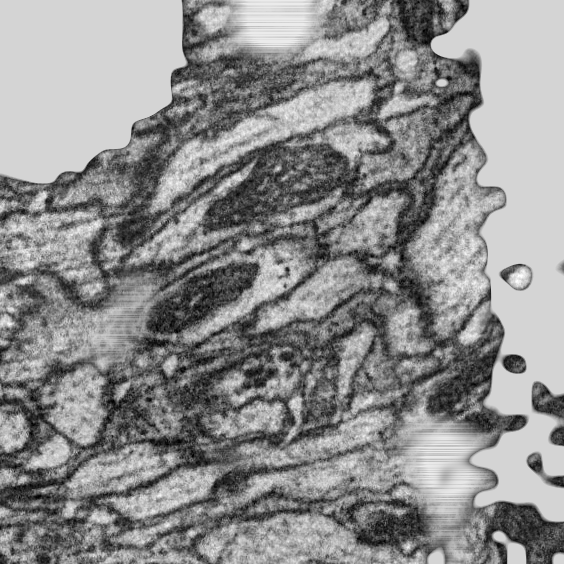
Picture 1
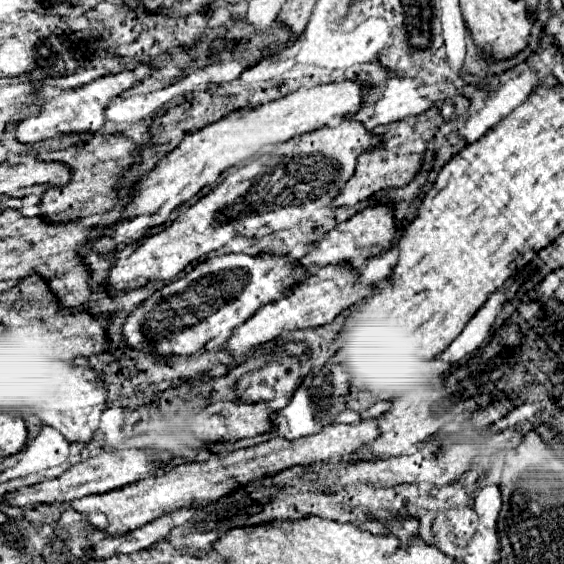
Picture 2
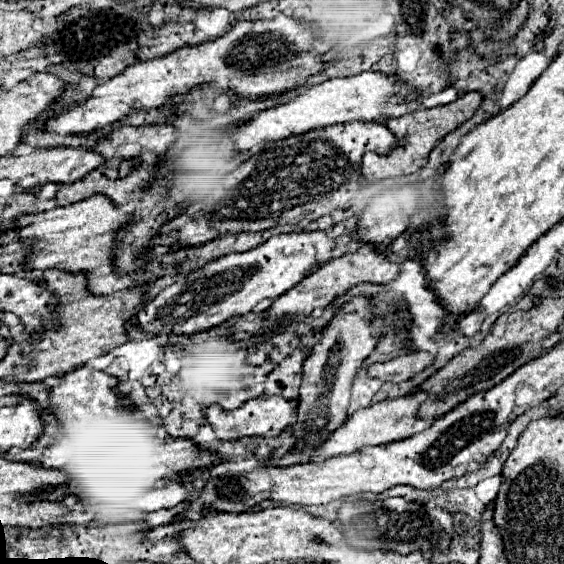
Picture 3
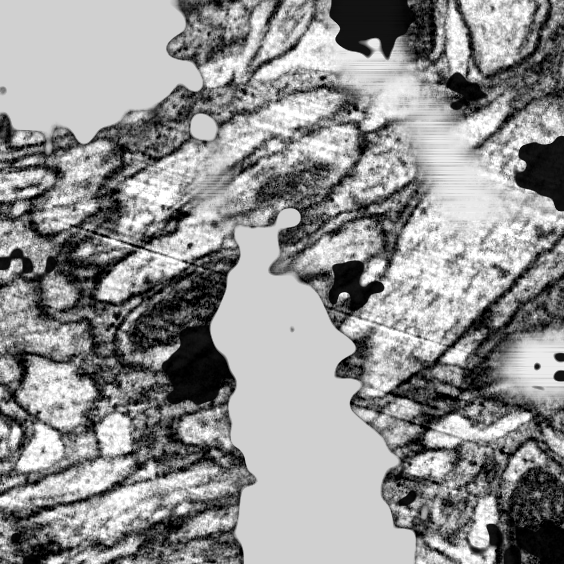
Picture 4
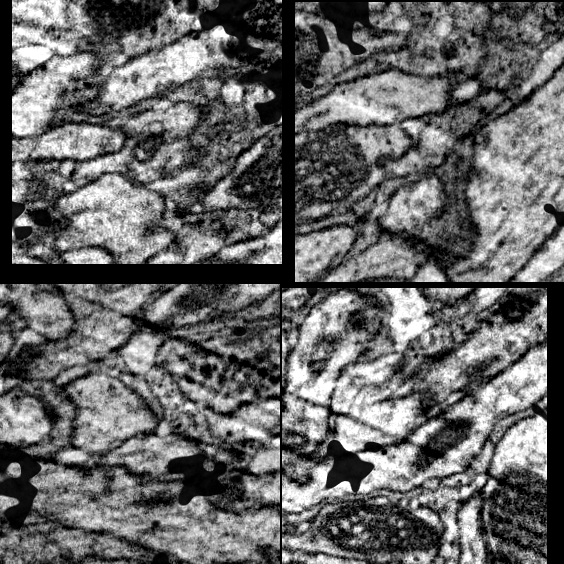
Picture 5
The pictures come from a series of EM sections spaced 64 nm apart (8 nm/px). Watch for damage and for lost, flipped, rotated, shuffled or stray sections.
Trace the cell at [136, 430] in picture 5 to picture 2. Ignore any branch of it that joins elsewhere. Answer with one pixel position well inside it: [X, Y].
[72, 398]

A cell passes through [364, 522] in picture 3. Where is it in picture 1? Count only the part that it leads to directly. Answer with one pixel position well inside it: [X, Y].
[385, 523]

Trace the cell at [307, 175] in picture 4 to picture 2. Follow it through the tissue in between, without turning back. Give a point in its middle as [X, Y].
[279, 190]

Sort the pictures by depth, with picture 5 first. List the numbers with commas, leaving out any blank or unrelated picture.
5, 3, 1, 2, 4

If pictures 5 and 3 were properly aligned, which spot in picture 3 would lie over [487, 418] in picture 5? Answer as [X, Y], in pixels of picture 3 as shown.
[504, 413]

